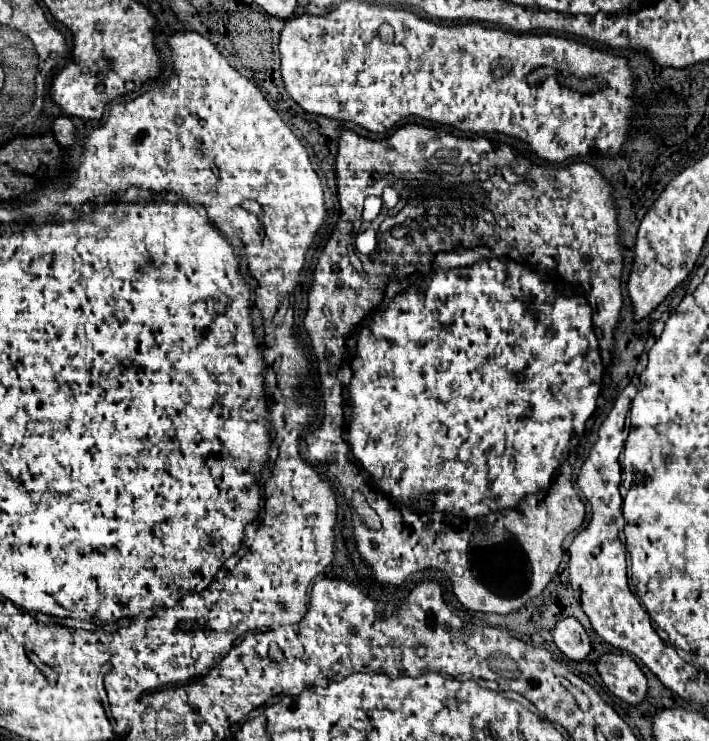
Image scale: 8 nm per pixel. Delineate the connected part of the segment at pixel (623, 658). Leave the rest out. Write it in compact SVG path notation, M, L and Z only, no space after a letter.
M603 654L597 660L597 672L605 686L629 704L639 704L647 696L647 678L627 654Z

